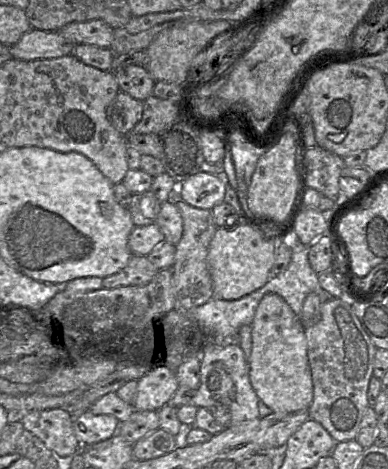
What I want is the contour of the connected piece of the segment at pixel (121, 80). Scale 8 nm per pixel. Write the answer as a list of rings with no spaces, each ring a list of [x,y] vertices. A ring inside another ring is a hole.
[[[127,65],[114,72],[119,89],[134,99],[145,101],[153,95],[155,80],[147,69],[140,65]]]

